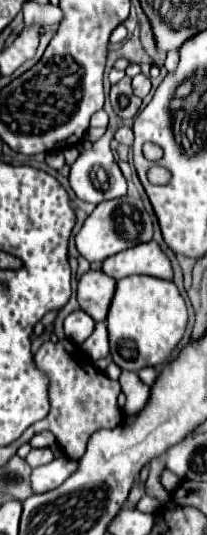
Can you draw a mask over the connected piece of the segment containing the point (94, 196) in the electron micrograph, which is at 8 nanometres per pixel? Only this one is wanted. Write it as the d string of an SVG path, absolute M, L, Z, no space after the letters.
M98 139L92 149L78 155L68 175L70 187L86 203L102 203L126 195L126 179L114 161L110 141Z

